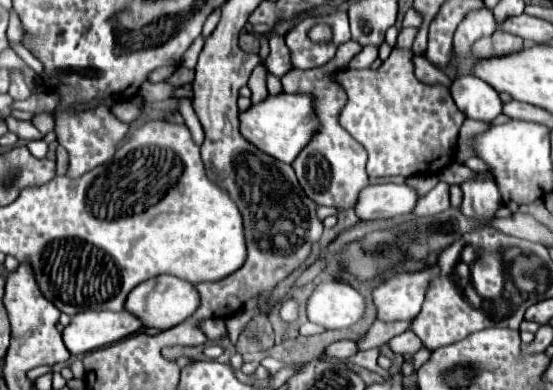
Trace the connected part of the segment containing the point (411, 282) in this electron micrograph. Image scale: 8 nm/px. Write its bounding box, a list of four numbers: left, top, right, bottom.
[373,265,437,321]

